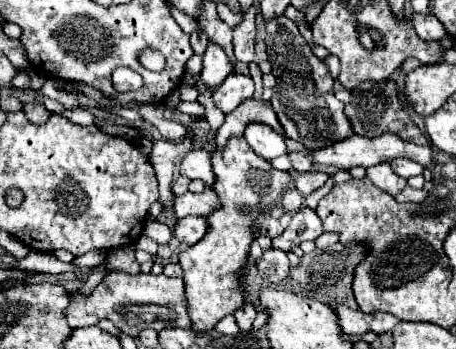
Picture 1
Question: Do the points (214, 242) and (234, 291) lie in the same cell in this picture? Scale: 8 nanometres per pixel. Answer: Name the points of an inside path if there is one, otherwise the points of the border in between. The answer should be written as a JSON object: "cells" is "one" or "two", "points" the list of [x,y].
{"cells":"one","points":[[201,263],[223,286]]}

